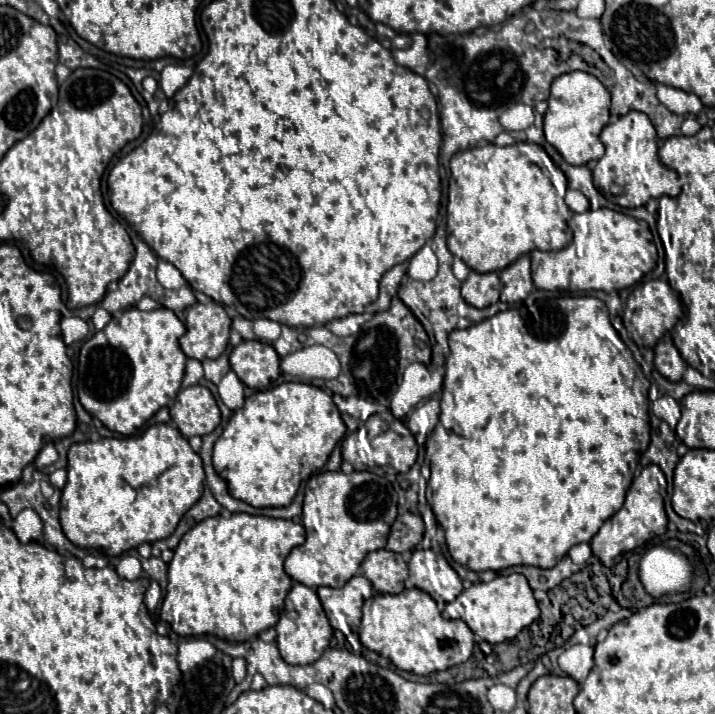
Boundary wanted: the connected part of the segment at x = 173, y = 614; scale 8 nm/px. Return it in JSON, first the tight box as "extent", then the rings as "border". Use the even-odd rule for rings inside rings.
{"extent":[160,514,304,642],"border":[[[232,514],[230,518],[212,516],[202,520],[182,536],[174,550],[174,558],[168,564],[168,588],[161,602],[160,618],[180,636],[212,634],[228,642],[256,638],[260,632],[276,626],[284,610],[284,598],[292,588],[292,578],[284,572],[284,560],[290,550],[304,544],[304,540],[304,526],[294,520],[250,514]]]}

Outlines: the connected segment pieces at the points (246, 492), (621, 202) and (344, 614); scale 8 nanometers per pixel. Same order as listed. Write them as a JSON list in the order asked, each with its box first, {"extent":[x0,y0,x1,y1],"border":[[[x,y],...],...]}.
[{"extent":[214,382,346,508],"border":[[[286,382],[276,388],[248,396],[244,406],[232,414],[228,426],[214,444],[214,468],[218,476],[228,484],[228,492],[234,498],[254,508],[288,506],[294,500],[302,480],[314,474],[316,470],[324,468],[330,452],[344,434],[346,434],[346,424],[336,404],[324,390],[310,384]]]},{"extent":[592,112,680,208],"border":[[[628,112],[626,116],[620,116],[616,124],[608,124],[602,130],[600,140],[606,146],[606,154],[598,160],[592,178],[598,192],[604,194],[610,202],[622,208],[638,208],[644,206],[650,198],[680,194],[678,174],[660,162],[658,136],[644,112]]]},{"extent":[318,574,372,636],"border":[[[360,574],[350,578],[342,588],[318,588],[320,602],[332,628],[345,636],[358,630],[362,618],[360,608],[372,594],[370,580]]]}]

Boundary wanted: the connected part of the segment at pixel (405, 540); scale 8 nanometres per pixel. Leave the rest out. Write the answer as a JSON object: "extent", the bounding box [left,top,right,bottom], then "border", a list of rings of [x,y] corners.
{"extent":[386,512,424,554],"border":[[[406,512],[398,516],[398,520],[392,524],[392,532],[388,536],[386,550],[398,552],[398,554],[408,552],[422,540],[422,534],[424,534],[422,518],[418,514]]]}

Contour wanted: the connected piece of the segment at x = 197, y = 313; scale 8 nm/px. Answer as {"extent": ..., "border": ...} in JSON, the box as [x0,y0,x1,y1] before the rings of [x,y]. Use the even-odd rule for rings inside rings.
{"extent":[180,302,230,360],"border":[[[210,302],[188,308],[186,314],[186,334],[180,338],[180,346],[188,358],[206,360],[220,356],[230,338],[230,316],[224,306]]]}

